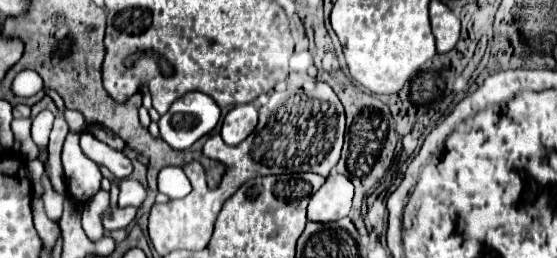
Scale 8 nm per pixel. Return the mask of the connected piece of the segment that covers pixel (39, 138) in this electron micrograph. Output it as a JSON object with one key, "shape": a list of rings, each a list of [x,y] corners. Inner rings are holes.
{"shape":[[[42,110],[36,118],[32,118],[32,140],[40,148],[40,162],[46,166],[48,162],[48,134],[52,130],[54,114],[50,110]]]}

